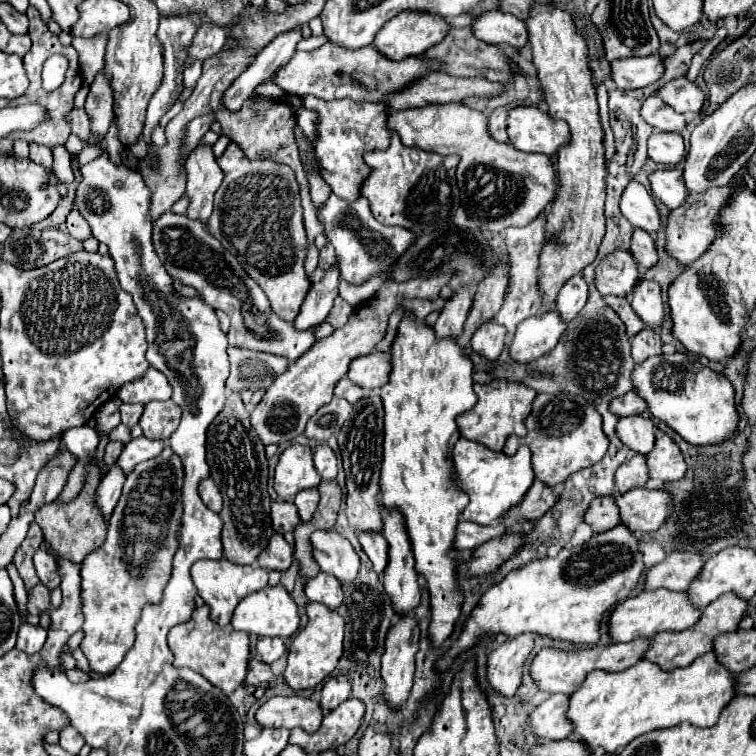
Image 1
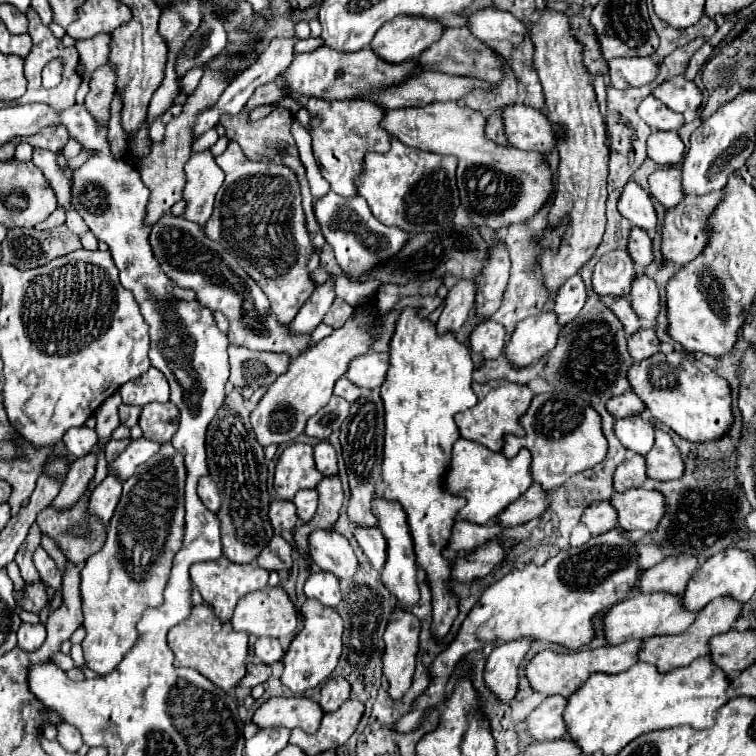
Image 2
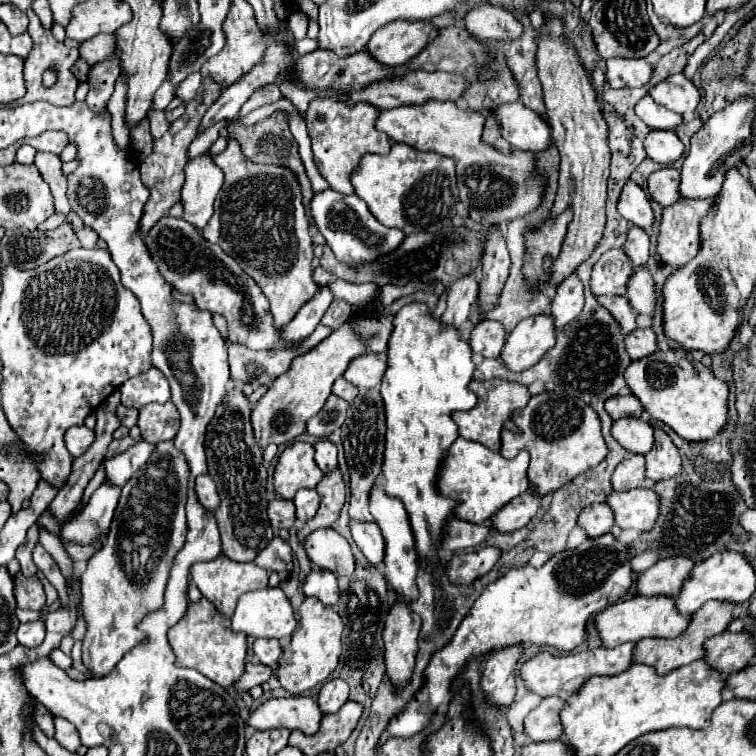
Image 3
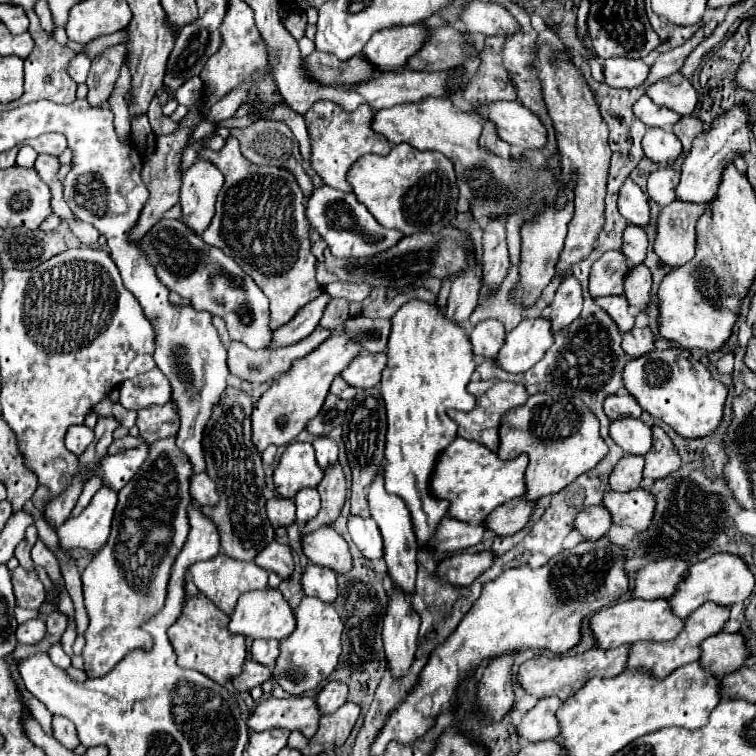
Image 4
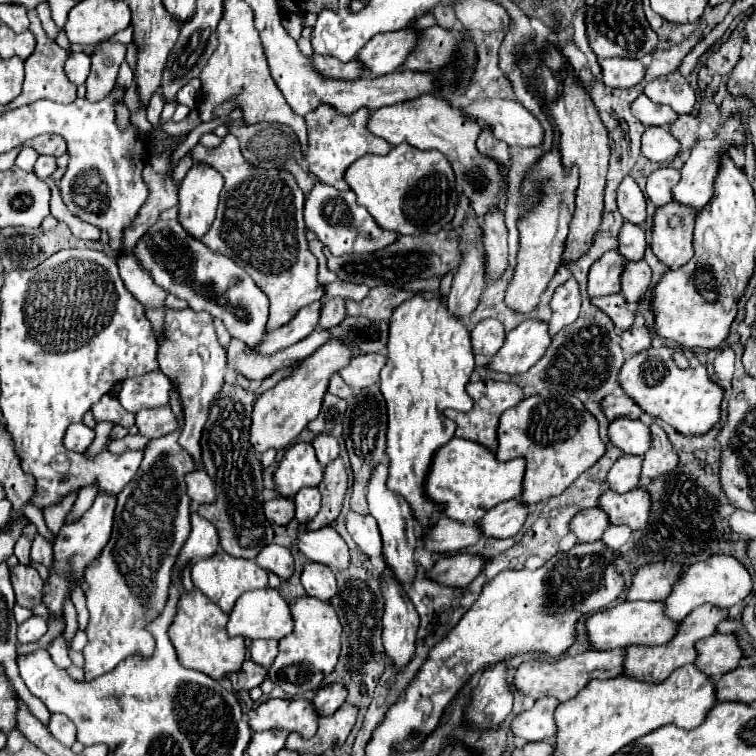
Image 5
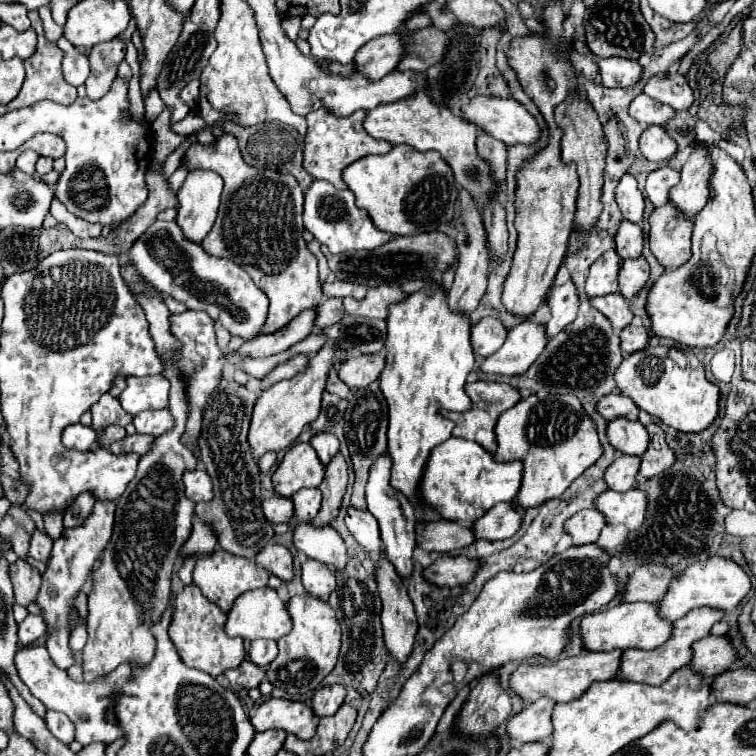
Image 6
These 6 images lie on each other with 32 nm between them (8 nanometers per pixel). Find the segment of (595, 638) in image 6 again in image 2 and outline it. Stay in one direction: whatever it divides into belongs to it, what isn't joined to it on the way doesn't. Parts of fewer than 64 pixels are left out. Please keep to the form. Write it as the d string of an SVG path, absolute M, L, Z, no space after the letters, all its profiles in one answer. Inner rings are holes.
M634 594L632 598L626 598L612 606L604 616L602 616L602 630L608 646L618 646L628 640L642 640L650 636L660 636L660 634L682 634L688 630L690 622L694 622L696 612L682 610L682 600L680 596L672 594Z

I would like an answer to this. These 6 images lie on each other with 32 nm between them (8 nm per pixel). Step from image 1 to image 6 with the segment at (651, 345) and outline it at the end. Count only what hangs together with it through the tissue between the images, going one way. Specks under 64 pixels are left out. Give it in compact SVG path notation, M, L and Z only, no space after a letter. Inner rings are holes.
M626 326L620 332L620 348L624 354L632 354L634 350L642 350L648 344L648 330L644 326Z

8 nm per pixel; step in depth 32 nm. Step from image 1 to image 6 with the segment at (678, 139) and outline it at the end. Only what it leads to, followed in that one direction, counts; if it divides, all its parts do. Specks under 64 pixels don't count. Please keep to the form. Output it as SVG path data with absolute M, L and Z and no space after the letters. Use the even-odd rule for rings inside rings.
M648 126L640 136L640 154L646 160L670 160L676 152L676 142L664 132L662 126Z

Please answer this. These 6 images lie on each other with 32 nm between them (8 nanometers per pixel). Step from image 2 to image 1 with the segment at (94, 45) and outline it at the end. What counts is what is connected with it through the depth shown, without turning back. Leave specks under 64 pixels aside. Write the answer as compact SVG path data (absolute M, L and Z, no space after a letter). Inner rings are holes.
M106 34L94 36L90 40L73 37L72 46L80 54L80 74L84 78L84 84L90 84L94 80L94 74L98 72L100 64L104 64L106 44L108 44L108 36Z

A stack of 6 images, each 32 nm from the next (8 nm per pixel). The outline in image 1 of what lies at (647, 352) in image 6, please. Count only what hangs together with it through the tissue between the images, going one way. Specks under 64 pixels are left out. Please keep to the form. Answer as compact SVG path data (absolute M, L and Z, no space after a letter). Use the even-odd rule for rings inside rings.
M658 354L632 370L634 390L644 398L656 420L662 420L690 444L716 444L734 436L738 414L734 406L734 388L718 372L688 360L686 354Z

